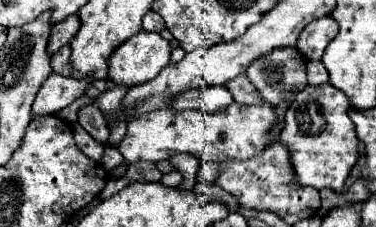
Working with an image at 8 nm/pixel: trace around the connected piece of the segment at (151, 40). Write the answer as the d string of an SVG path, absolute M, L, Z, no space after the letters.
M139 31L137 35L129 37L127 41L123 41L109 57L107 65L107 77L103 81L95 81L97 89L105 89L107 81L113 81L115 85L139 85L145 81L151 81L153 77L157 77L161 73L163 67L169 65L169 57L171 57L171 47L169 41L165 41L159 33L149 33L149 31Z

